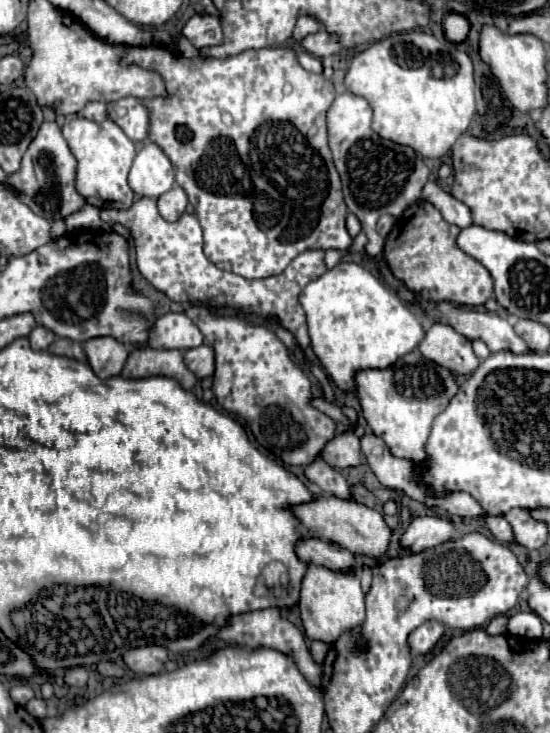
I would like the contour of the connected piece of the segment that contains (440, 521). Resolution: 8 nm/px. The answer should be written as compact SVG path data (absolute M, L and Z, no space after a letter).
M419 516L407 526L401 536L401 544L411 552L425 552L447 540L453 540L455 528L449 520L439 516Z

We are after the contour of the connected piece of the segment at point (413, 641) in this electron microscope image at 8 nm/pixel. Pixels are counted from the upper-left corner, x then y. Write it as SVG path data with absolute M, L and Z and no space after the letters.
M427 620L419 628L415 628L415 632L411 632L409 640L407 640L411 652L427 654L437 644L443 630L445 630L445 626L441 622L435 622L435 620Z

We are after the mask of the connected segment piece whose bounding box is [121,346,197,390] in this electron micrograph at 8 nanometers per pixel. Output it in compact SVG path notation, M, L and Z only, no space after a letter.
M149 346L137 348L129 354L121 376L129 380L167 376L175 378L185 390L191 390L197 384L197 376L187 368L179 350L155 350Z

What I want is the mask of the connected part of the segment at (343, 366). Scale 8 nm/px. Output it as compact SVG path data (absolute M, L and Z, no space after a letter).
M339 262L321 278L309 282L301 296L307 314L311 348L325 372L343 392L355 392L355 374L367 368L389 368L401 356L419 348L425 330L415 312L385 288L367 268L355 262Z

